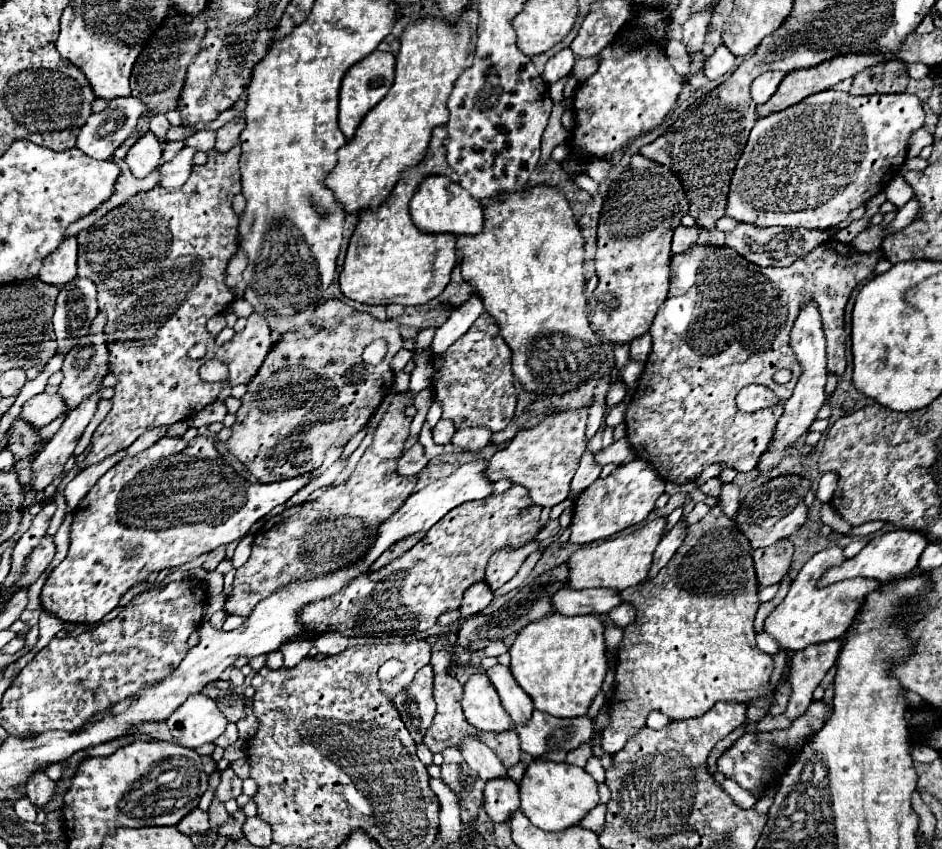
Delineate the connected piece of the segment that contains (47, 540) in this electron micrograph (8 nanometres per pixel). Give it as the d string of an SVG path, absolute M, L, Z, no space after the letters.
M43 535L41 537L41 545L37 545L29 555L27 555L27 563L23 573L17 579L17 587L29 587L31 583L37 581L37 577L47 569L47 565L51 563L51 559L55 557L55 543L53 537Z

